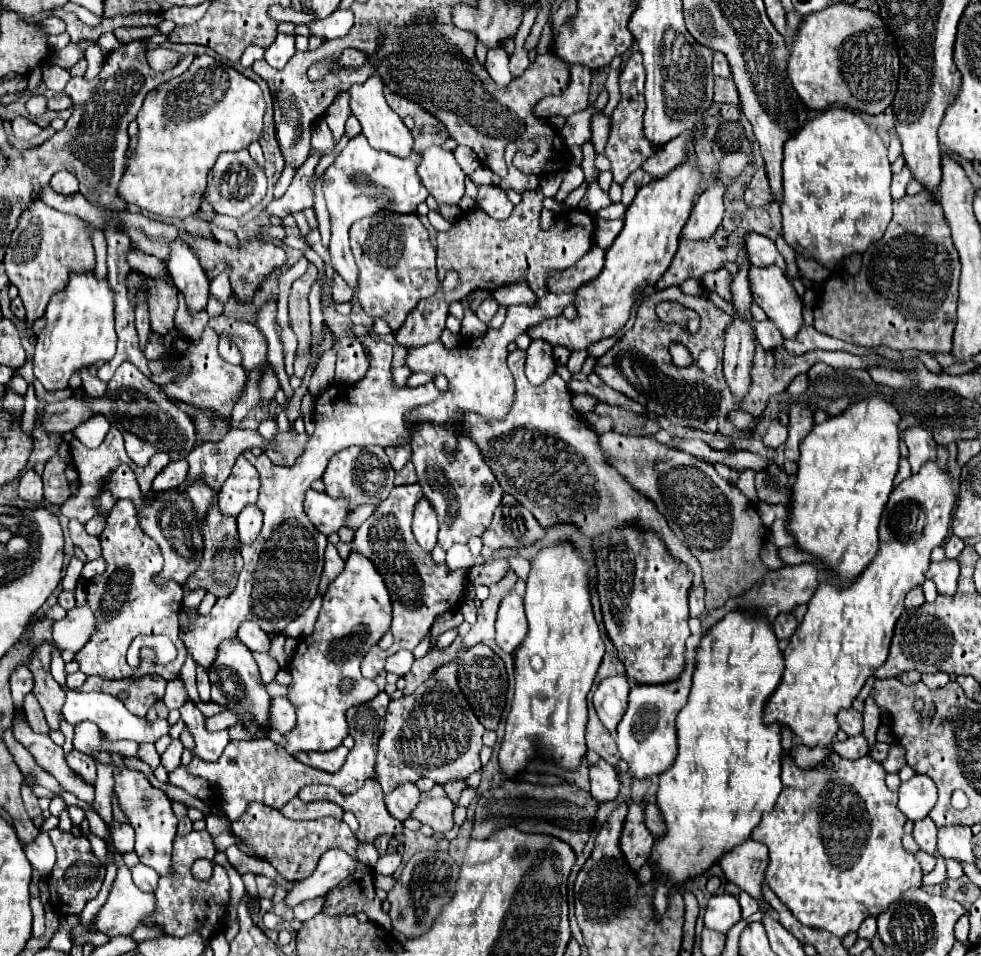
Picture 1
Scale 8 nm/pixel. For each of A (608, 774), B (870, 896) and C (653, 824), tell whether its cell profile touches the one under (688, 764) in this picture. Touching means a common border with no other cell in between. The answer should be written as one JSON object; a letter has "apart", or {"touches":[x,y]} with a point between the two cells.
{"A":"apart","B":{"touches":[776,799]},"C":{"touches":[662,819]}}

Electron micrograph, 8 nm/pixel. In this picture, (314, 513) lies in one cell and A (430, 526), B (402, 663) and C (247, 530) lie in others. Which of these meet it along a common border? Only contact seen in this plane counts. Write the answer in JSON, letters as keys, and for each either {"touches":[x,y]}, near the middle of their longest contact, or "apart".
{"A":"apart","B":"apart","C":"apart"}

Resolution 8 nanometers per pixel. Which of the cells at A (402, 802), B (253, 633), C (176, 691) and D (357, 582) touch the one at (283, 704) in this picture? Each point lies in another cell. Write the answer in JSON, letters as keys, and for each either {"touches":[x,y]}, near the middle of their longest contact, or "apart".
{"A":"apart","B":"apart","C":"apart","D":{"touches":[295,713]}}

